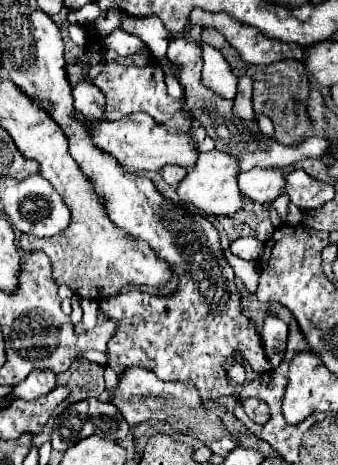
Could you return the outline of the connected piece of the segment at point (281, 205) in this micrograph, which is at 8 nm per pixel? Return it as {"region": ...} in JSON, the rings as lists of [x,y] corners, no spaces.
{"region":[[[282,194],[273,202],[266,202],[263,204],[265,210],[270,210],[271,208],[275,209],[282,220],[284,221],[288,215],[288,204],[290,200],[287,194]]]}

